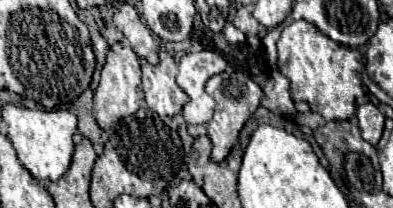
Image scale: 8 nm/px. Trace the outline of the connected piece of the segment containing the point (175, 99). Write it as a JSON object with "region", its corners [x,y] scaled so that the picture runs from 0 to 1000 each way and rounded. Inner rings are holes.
{"region":[[[407,245],[407,303],[382,313],[356,284],[361,438],[377,524],[402,553],[443,563],[473,505],[473,447],[448,409],[443,370],[453,313],[443,274],[422,245]]]}

